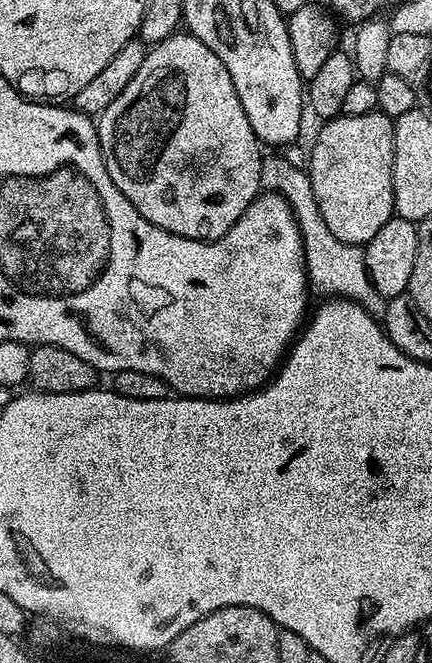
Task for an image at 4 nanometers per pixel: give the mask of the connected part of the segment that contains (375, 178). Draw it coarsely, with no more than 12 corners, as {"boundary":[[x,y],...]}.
{"boundary":[[394,120],[319,125],[306,163],[330,234],[367,246],[394,215]]}

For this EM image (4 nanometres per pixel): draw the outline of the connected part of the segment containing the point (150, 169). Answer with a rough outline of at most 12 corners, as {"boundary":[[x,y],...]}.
{"boundary":[[145,51],[96,133],[114,186],[187,240],[261,195],[222,58]]}

